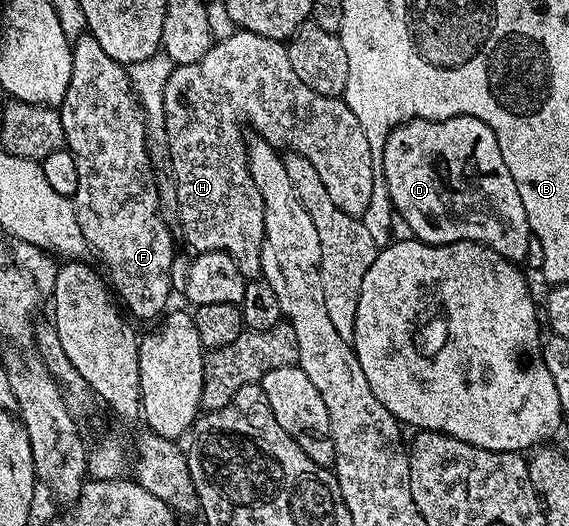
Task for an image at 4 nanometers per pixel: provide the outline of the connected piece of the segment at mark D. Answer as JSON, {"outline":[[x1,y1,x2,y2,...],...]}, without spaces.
{"outline":[[469,115,449,119,410,119,407,123,398,124,389,133,378,163,393,212,404,218,405,225,412,230,409,232,420,242,481,243,494,249,494,253,503,259,523,264,528,255,532,230,526,221,526,208,522,205,518,185,514,185,510,169,506,169,502,149,498,149,498,137,494,137,494,129,490,129,486,121,478,121,478,117]]}

